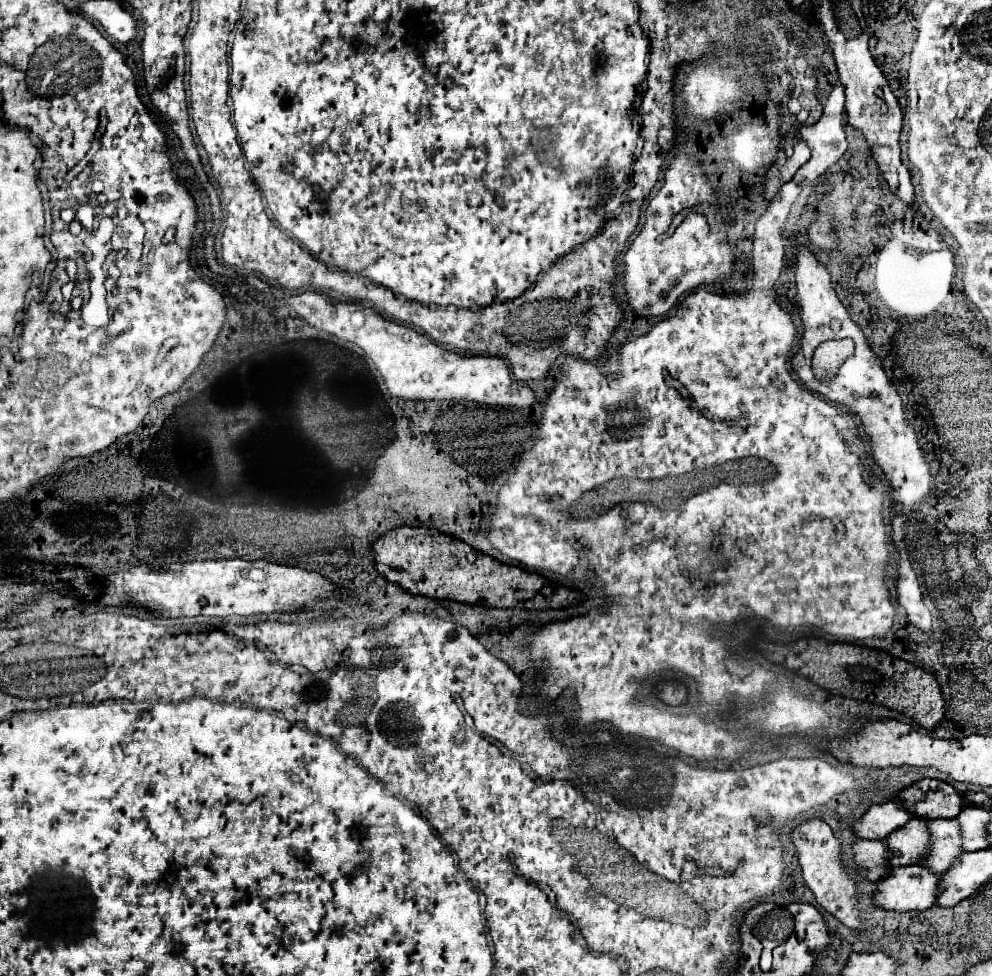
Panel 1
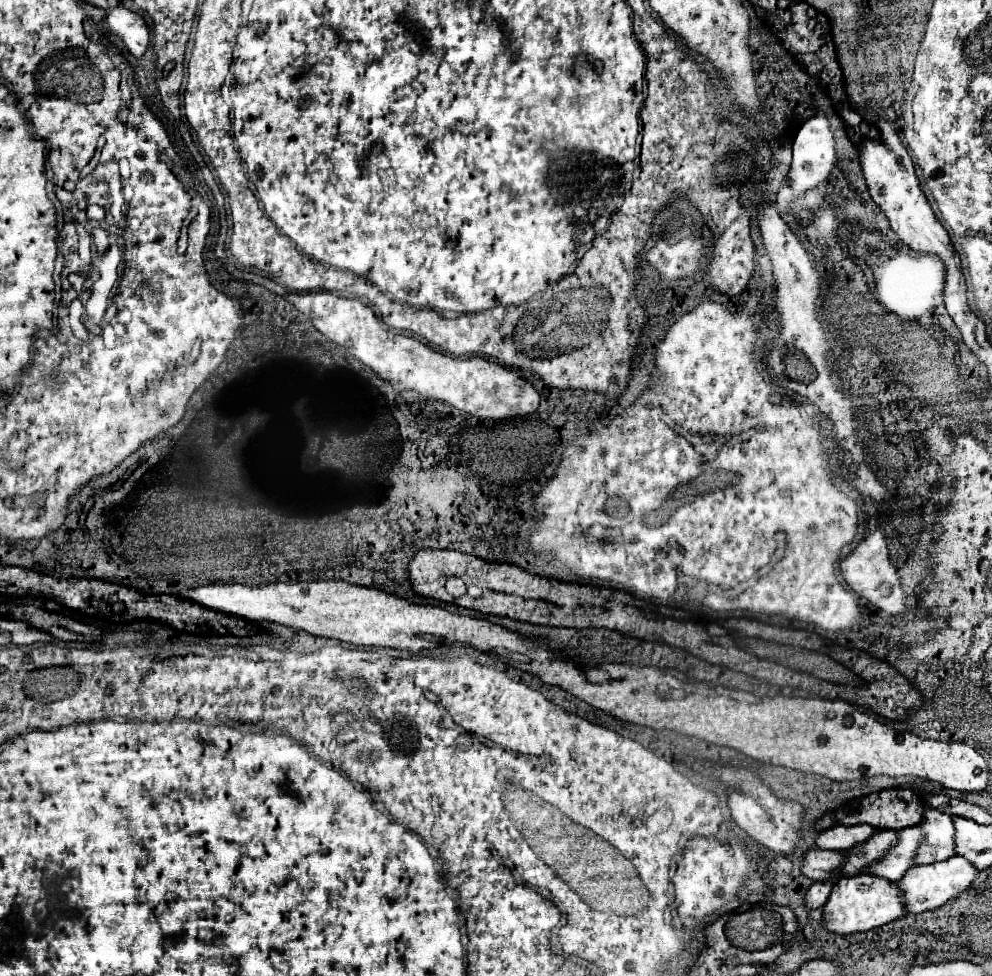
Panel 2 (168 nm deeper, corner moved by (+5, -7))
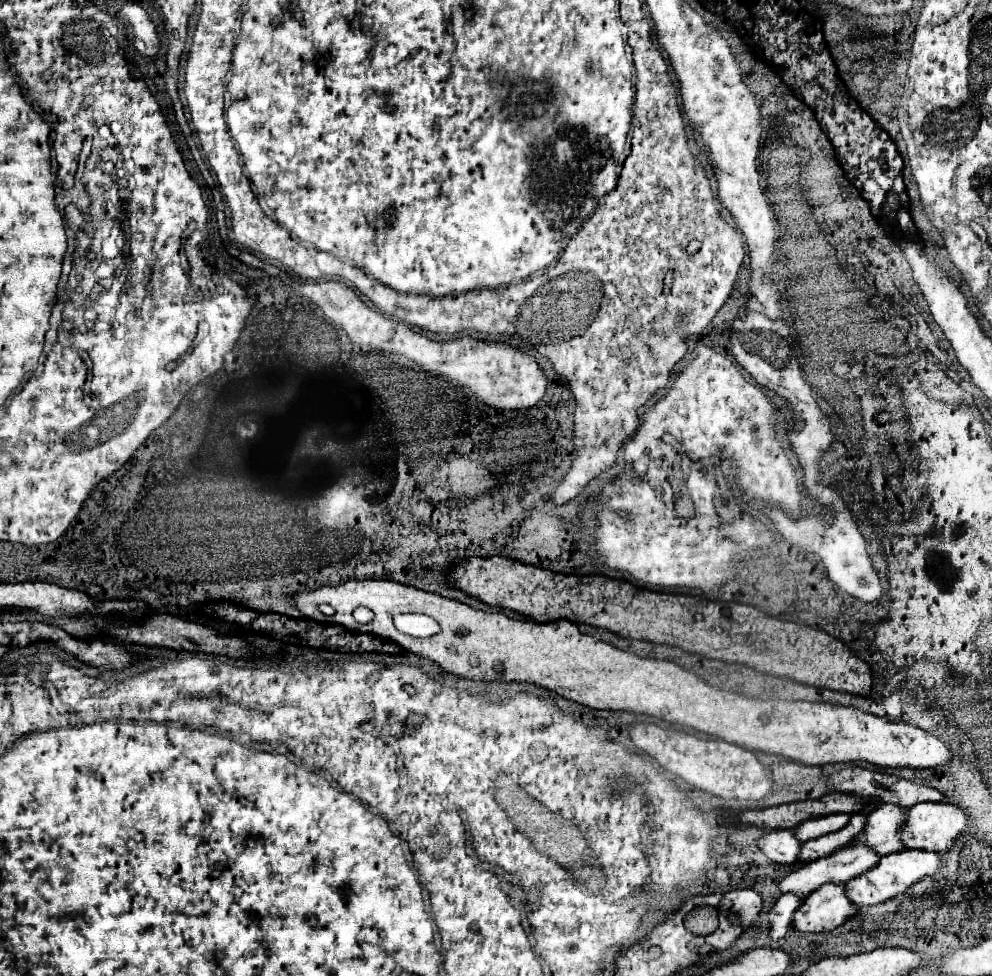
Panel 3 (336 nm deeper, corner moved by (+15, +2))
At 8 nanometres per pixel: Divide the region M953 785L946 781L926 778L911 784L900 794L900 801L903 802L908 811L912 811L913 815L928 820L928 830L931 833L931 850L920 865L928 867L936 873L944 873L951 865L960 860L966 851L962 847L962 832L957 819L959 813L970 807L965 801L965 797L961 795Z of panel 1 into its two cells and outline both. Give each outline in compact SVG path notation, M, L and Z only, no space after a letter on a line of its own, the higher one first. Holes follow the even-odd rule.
M926 778L903 790L899 799L913 815L930 822L957 818L959 813L970 807L961 794L949 782Z
M957 818L936 819L928 822L931 850L920 865L936 873L944 873L960 860L966 851L962 847L962 832Z

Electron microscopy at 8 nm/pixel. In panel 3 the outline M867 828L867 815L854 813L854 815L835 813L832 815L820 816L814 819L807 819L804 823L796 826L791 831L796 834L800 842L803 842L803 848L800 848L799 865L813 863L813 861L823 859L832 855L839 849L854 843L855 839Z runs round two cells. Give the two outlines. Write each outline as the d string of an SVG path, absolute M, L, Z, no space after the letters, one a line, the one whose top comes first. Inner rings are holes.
M863 812L854 813L840 831L803 842L803 848L800 848L799 865L813 863L849 846L864 832L865 828L867 828L867 815L863 815Z
M835 813L807 819L807 821L800 823L800 825L791 831L796 834L800 842L806 842L823 837L823 835L829 835L829 833L836 833L836 831L844 828L848 821L850 821L850 815Z

